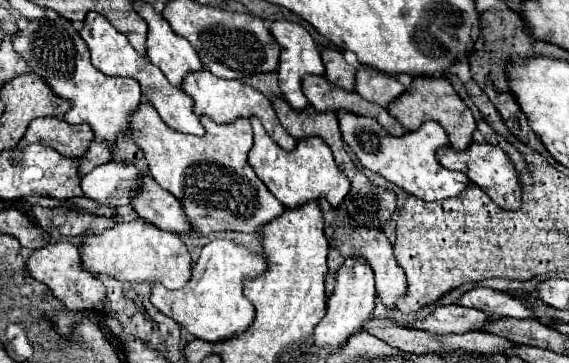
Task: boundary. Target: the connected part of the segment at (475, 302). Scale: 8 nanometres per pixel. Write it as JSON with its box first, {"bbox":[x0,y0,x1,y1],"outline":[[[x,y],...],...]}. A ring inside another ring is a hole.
{"bbox":[456,288,534,318],"outline":[[[472,288],[456,304],[464,306],[464,308],[482,310],[494,318],[502,318],[502,316],[534,318],[534,310],[524,308],[520,298],[510,296],[508,292],[492,290],[492,288]]]}

